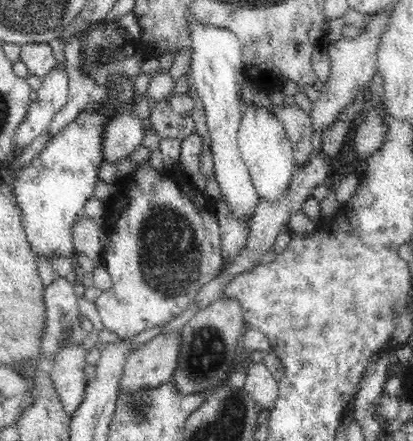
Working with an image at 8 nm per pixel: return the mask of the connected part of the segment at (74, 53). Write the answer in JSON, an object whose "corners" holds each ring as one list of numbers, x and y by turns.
{"corners":[[72,36,65,45,65,65,69,77,69,95,67,103,52,118,48,129,48,139,60,133,82,111,102,113,102,106,109,103,111,95,106,85,99,85,92,78,80,72,81,43]]}

